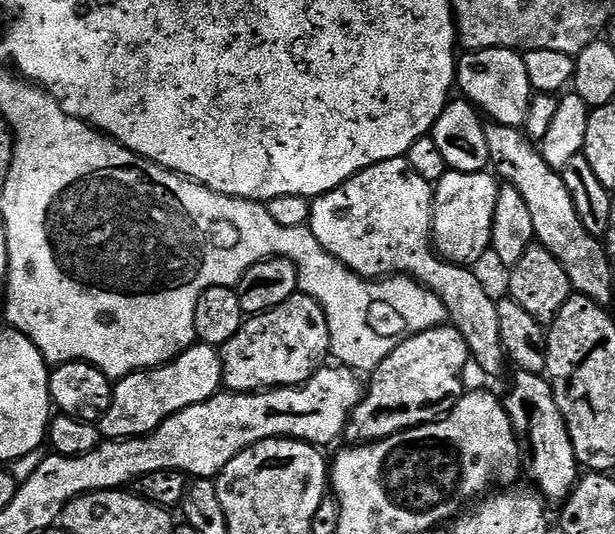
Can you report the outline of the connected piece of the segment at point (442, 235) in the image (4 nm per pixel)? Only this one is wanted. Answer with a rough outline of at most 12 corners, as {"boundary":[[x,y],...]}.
{"boundary":[[449,170],[434,187],[434,247],[476,265],[492,245],[501,184]]}

